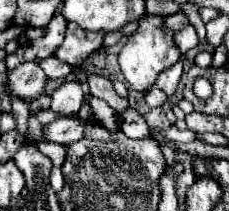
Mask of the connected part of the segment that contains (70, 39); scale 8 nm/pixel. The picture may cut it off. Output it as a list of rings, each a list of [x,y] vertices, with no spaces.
[[[70,22],[64,44],[54,52],[54,56],[72,66],[80,66],[88,54],[102,46],[102,38],[104,34],[90,34],[88,30],[80,30],[80,26],[74,26],[74,22]]]

